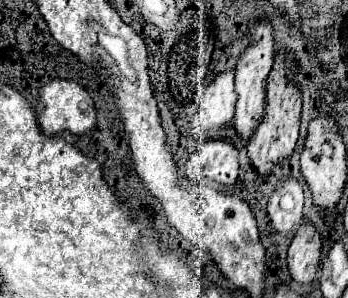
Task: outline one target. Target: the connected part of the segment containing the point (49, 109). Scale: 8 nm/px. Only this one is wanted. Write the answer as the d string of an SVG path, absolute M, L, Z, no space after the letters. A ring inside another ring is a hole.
M51 80L47 82L41 90L39 90L39 102L45 104L45 112L39 114L39 124L41 130L47 134L57 134L57 132L73 132L73 134L85 134L91 132L97 126L97 110L93 104L93 98L89 96L89 92L73 82L73 80Z

